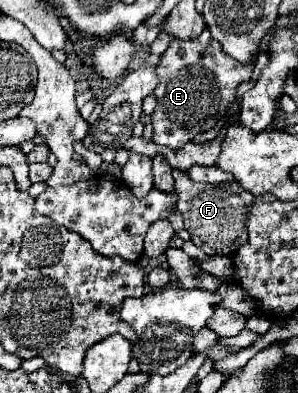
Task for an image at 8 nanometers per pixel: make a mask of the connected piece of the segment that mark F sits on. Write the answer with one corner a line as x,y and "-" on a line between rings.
172,170
172,176
180,198
178,210
184,214
184,228
192,234
192,242
200,246
208,256
232,256
246,240
246,220
254,202
252,192
246,192
236,180
224,184
200,184
192,182
180,170

